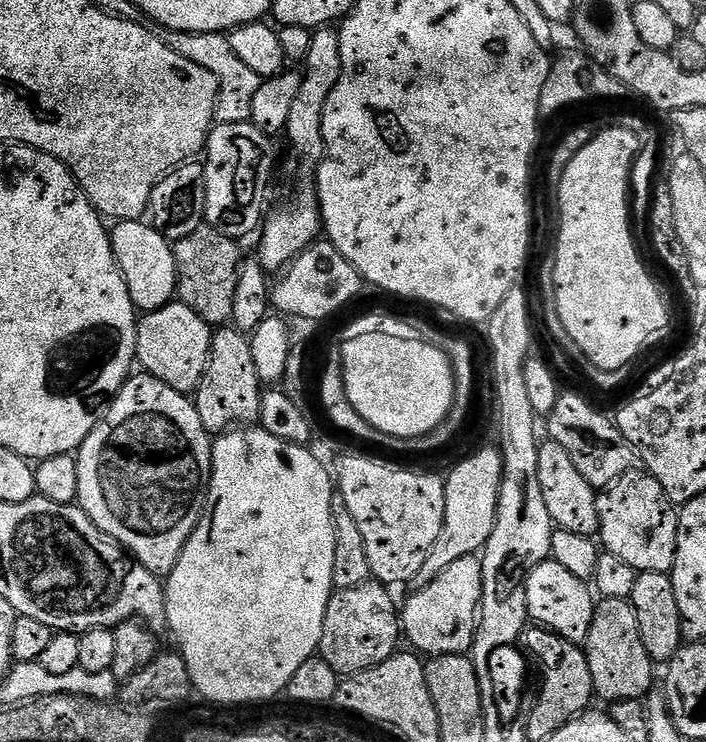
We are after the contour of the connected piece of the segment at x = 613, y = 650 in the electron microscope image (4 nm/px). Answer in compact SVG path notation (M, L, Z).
M601 599L596 606L594 622L586 641L592 690L605 702L614 700L638 700L653 691L652 668L654 661L642 646L642 634L638 634L638 618L628 600Z

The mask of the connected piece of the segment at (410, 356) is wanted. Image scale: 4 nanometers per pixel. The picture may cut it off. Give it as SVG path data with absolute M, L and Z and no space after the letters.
M382 332L343 341L344 348L341 347L339 353L343 364L345 394L350 398L350 406L354 406L357 417L369 428L409 440L415 436L425 436L448 417L456 393L452 363L448 361L447 354L438 350L435 344L424 340L407 340L390 332Z

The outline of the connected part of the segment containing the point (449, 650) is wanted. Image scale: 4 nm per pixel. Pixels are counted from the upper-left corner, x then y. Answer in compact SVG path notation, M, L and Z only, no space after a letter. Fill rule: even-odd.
M473 554L458 558L458 562L453 562L434 578L425 588L416 588L413 596L399 609L400 627L405 641L409 640L411 647L417 653L425 657L434 656L463 656L471 653L472 643L476 637L476 626L478 623L478 613L480 611L480 599L482 598L482 562L480 556Z

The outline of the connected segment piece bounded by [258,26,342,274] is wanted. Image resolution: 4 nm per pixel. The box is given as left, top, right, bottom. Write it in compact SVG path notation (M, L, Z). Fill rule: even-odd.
M325 26L315 29L310 42L310 54L303 69L298 102L290 110L290 122L286 129L288 144L294 155L300 159L300 181L296 184L296 193L276 213L263 221L260 236L258 259L264 271L269 274L279 273L288 267L298 254L302 254L315 244L322 232L320 219L320 199L316 196L314 173L324 159L324 139L322 138L322 114L326 102L339 82L342 74L342 46L340 33L335 27ZM264 232L264 233L263 233Z

